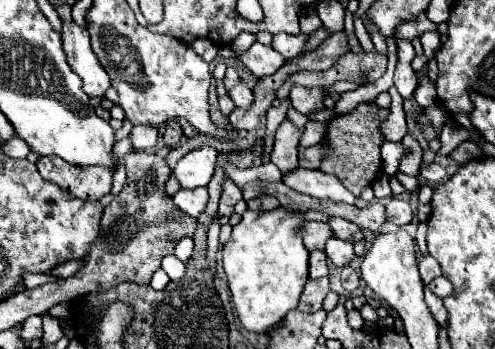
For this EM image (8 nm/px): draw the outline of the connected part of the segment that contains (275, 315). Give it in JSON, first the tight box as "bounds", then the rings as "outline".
{"bounds":[222,208,308,332],"outline":[[[276,208],[272,212],[246,210],[242,222],[234,226],[230,240],[222,248],[234,310],[242,328],[248,332],[268,332],[288,310],[298,306],[298,298],[308,280],[308,250],[302,240],[298,240],[300,222],[302,220],[286,208]]]}

